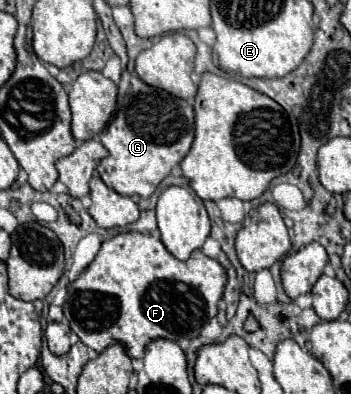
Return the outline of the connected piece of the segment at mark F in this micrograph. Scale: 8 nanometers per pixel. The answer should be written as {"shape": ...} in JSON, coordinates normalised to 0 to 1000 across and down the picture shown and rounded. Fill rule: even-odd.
{"shape":[[[342,591],[291,617],[285,642],[256,668],[251,688],[234,693],[194,728],[194,754],[182,769],[182,799],[194,810],[199,835],[234,860],[239,876],[291,896],[319,865],[342,865],[359,881],[370,906],[405,906],[410,881],[433,860],[490,860],[507,865],[519,855],[564,855],[575,830],[615,805],[621,764],[632,759],[644,723],[644,683],[615,662],[587,652],[575,637],[553,637],[536,662],[501,657],[479,642],[450,602],[422,591]]]}

